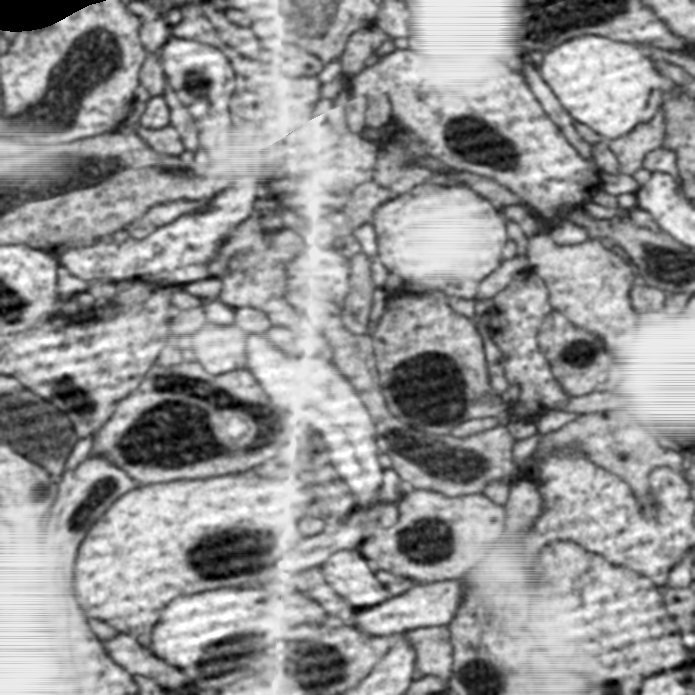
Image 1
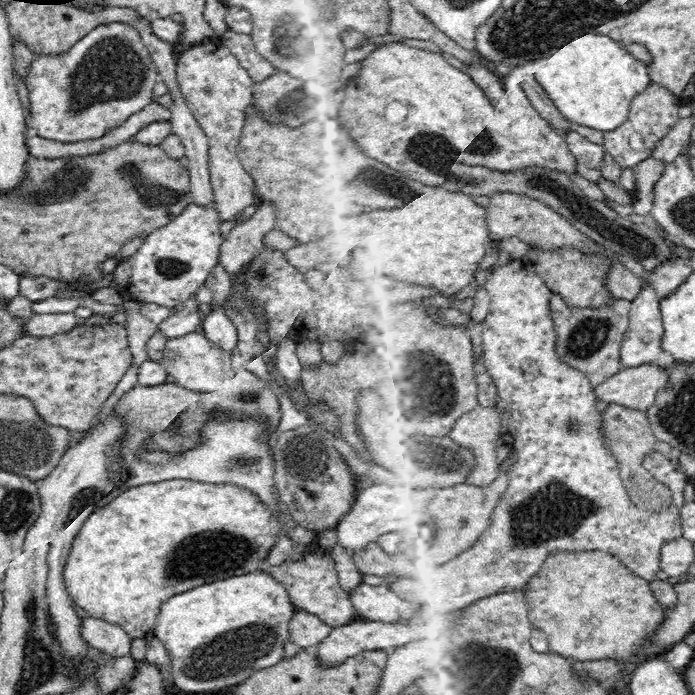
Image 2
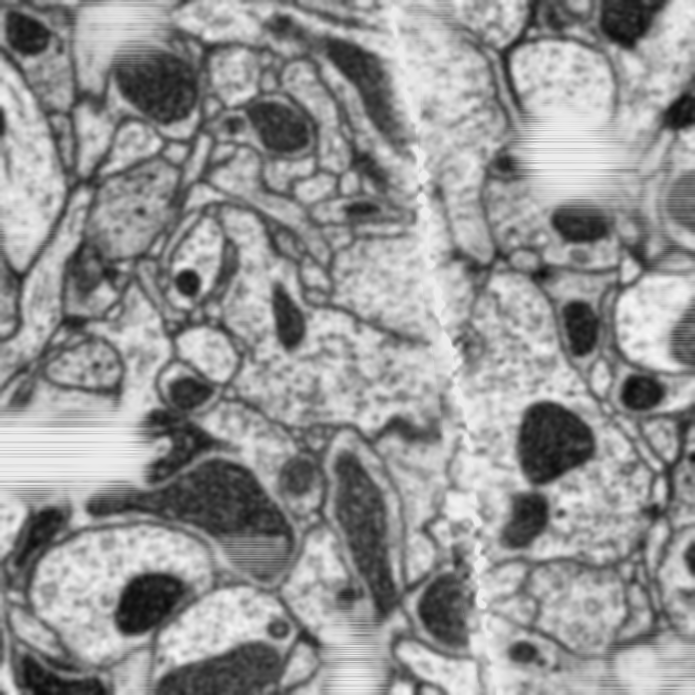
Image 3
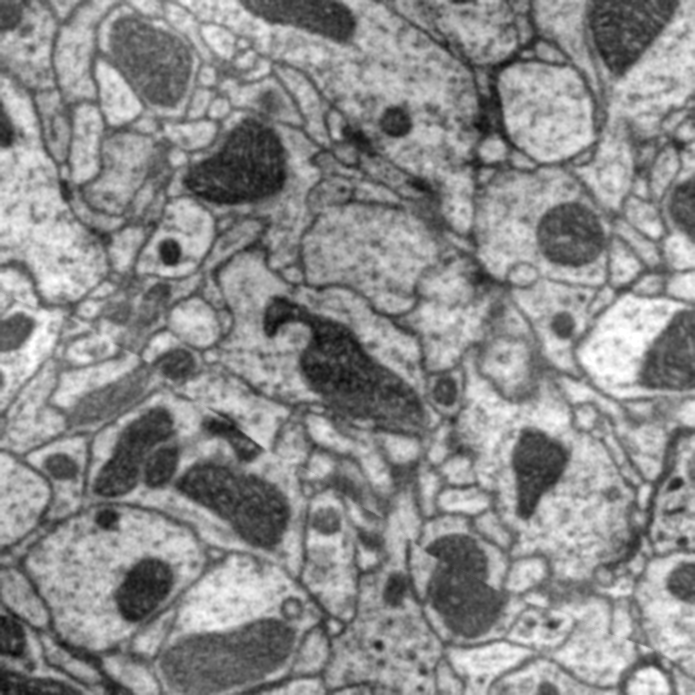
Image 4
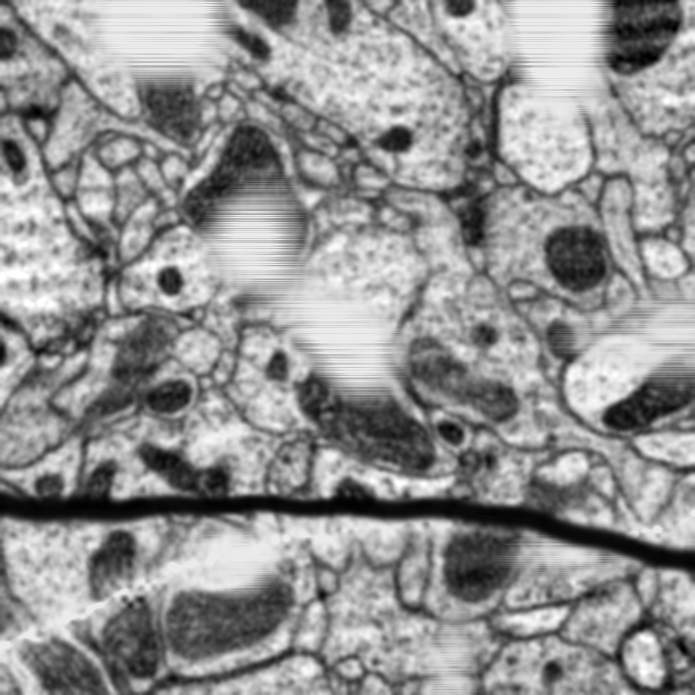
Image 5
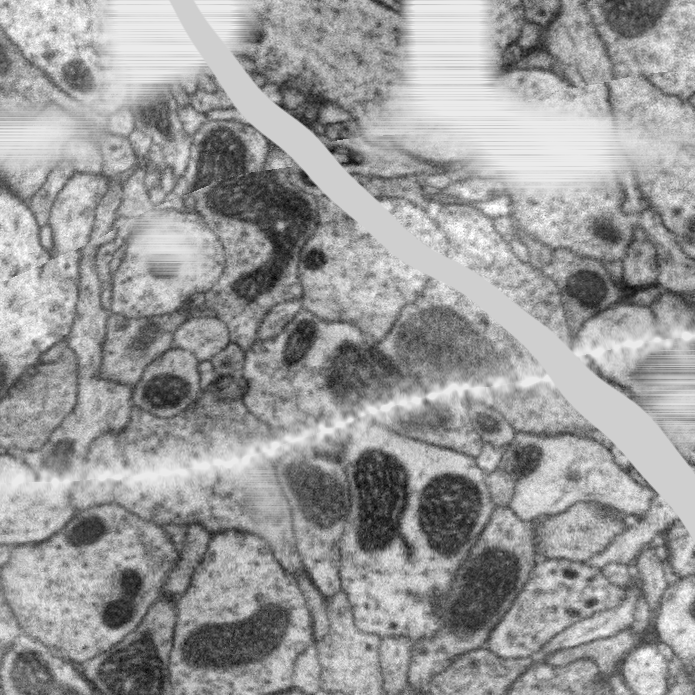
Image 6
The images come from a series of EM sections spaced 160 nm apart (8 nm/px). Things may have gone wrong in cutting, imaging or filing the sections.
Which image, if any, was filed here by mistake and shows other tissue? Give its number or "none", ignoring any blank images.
none

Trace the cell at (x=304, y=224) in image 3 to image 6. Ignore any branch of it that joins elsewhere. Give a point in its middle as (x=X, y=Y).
(x=26, y=170)

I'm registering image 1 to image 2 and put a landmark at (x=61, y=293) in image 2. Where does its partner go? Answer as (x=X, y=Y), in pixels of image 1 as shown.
(x=88, y=275)

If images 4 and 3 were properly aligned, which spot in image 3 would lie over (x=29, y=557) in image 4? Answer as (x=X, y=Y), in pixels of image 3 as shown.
(x=18, y=576)

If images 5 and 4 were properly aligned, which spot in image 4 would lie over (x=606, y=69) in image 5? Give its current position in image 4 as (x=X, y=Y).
(x=604, y=51)

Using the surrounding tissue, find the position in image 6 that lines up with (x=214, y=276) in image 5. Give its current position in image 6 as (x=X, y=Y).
(x=217, y=262)

